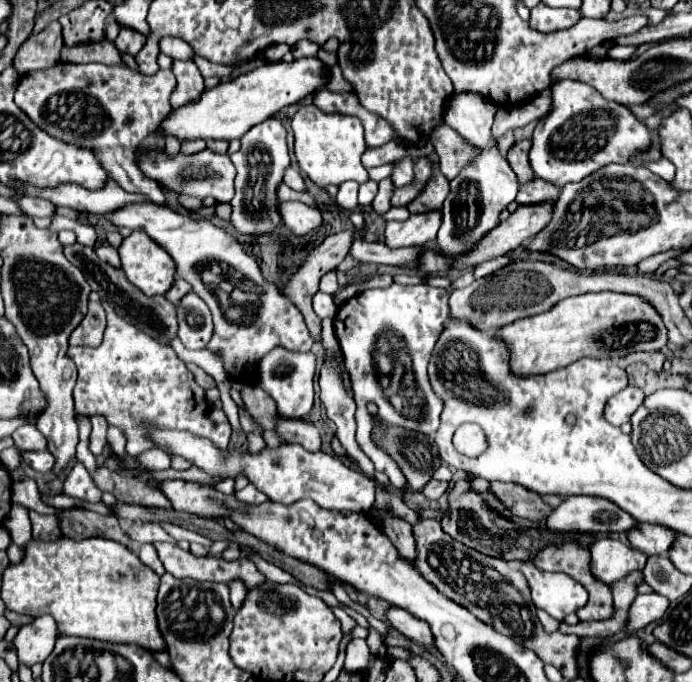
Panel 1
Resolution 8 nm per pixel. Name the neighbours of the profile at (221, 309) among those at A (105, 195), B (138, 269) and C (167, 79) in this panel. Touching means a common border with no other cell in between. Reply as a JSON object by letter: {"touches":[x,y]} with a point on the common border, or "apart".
{"A":{"touches":[125,204]},"B":{"touches":[161,247]},"C":{"touches":[156,204]}}

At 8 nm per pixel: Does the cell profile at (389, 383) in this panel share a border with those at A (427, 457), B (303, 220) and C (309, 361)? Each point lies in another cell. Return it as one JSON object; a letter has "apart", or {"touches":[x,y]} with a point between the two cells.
{"A":{"touches":[409,428]},"B":"apart","C":"apart"}

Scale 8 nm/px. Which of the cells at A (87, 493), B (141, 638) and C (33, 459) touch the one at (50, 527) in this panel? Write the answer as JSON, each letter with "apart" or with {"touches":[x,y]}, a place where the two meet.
{"A":"apart","B":{"touches":[46,540]},"C":"apart"}

